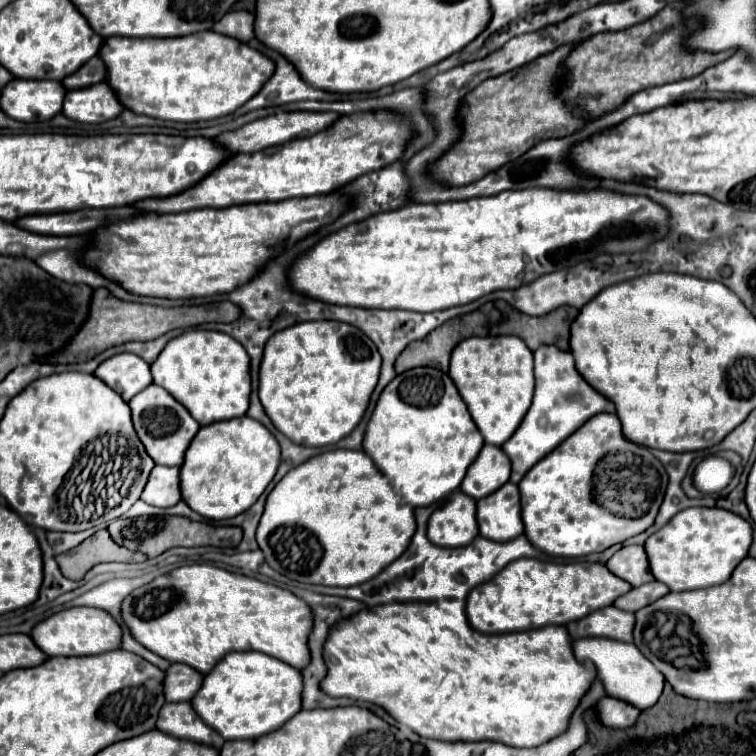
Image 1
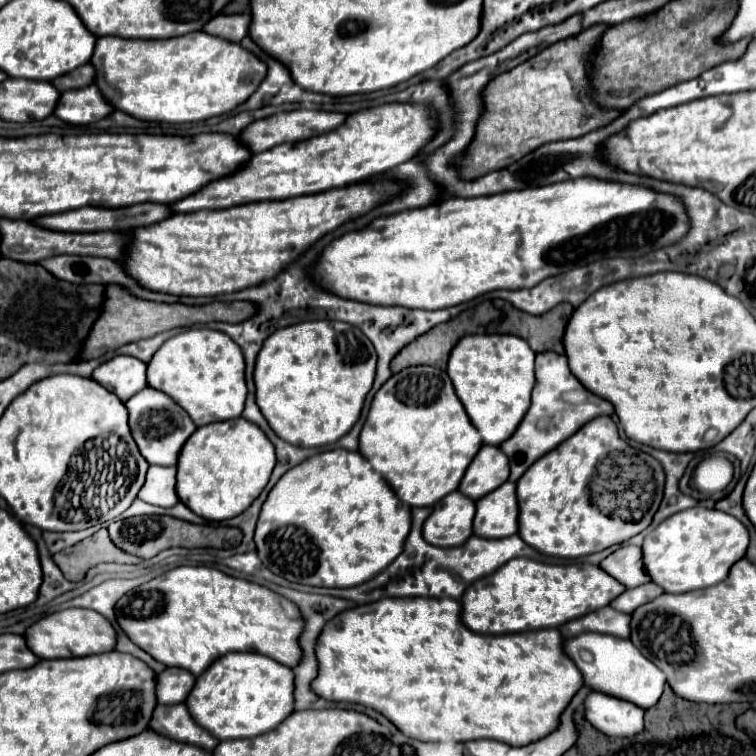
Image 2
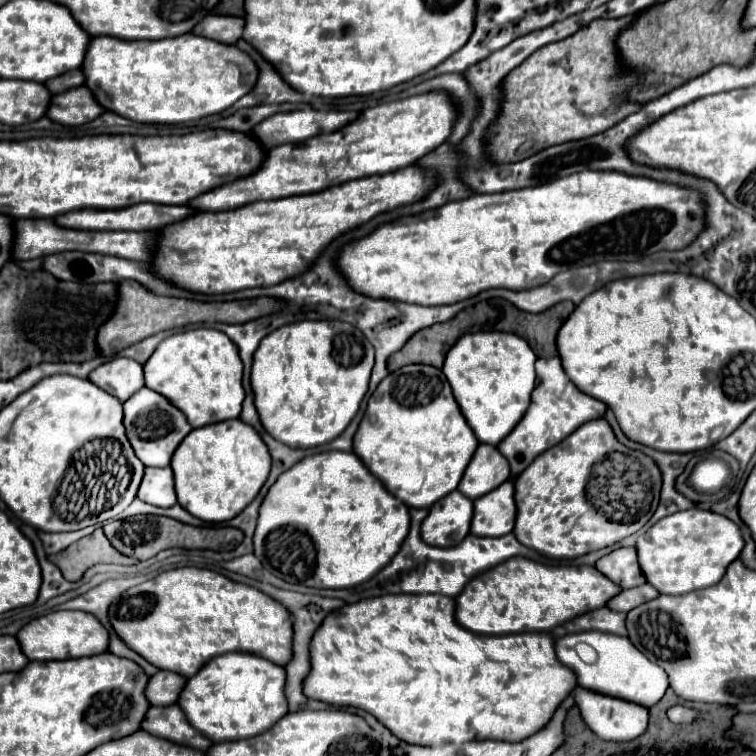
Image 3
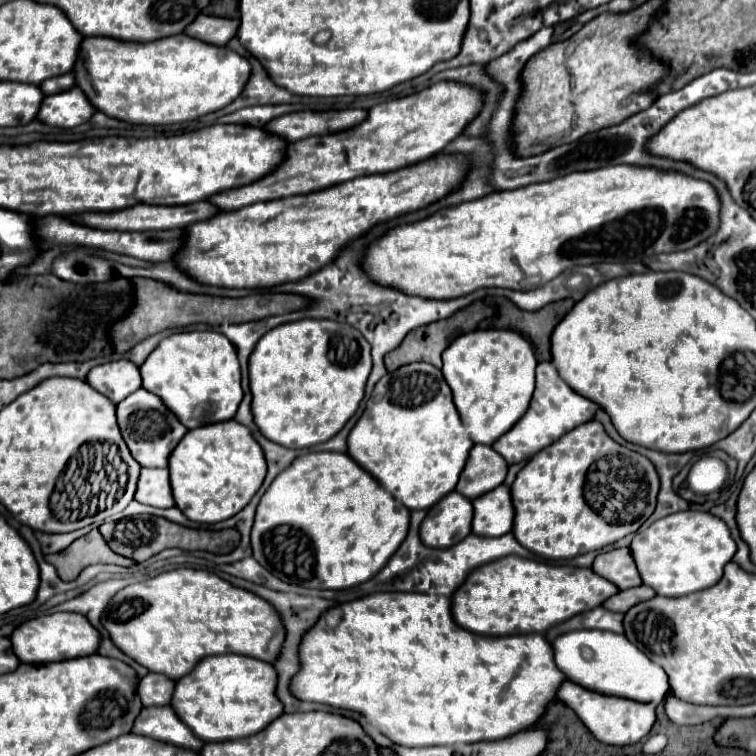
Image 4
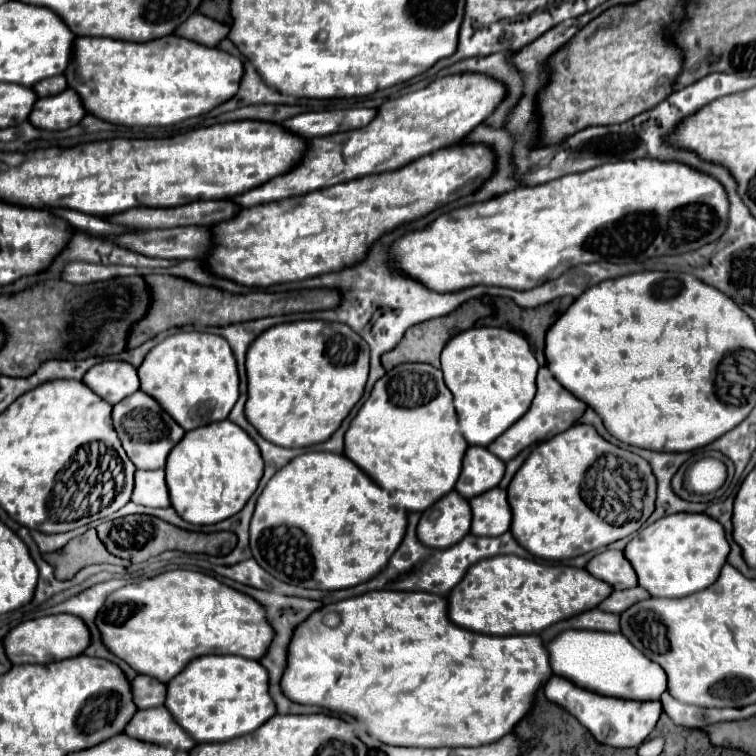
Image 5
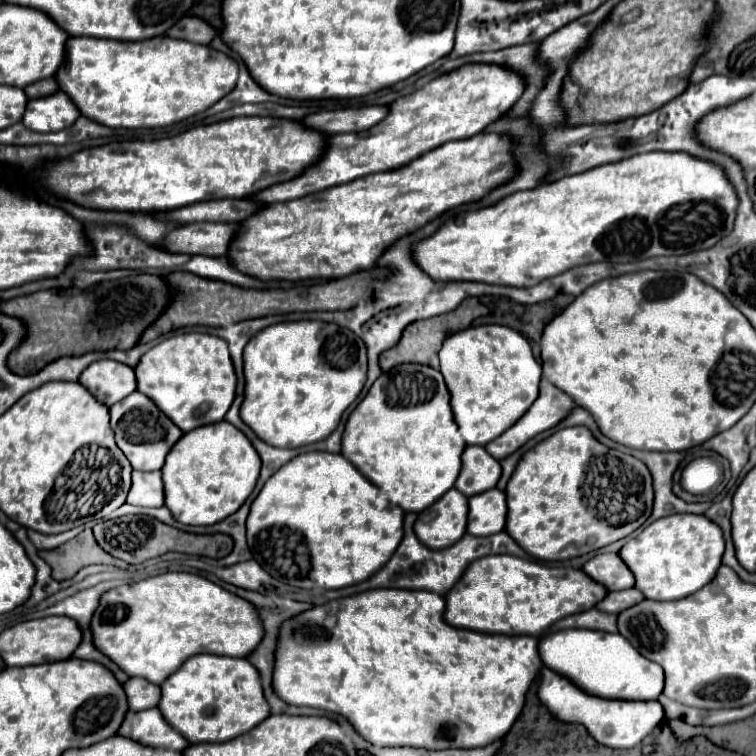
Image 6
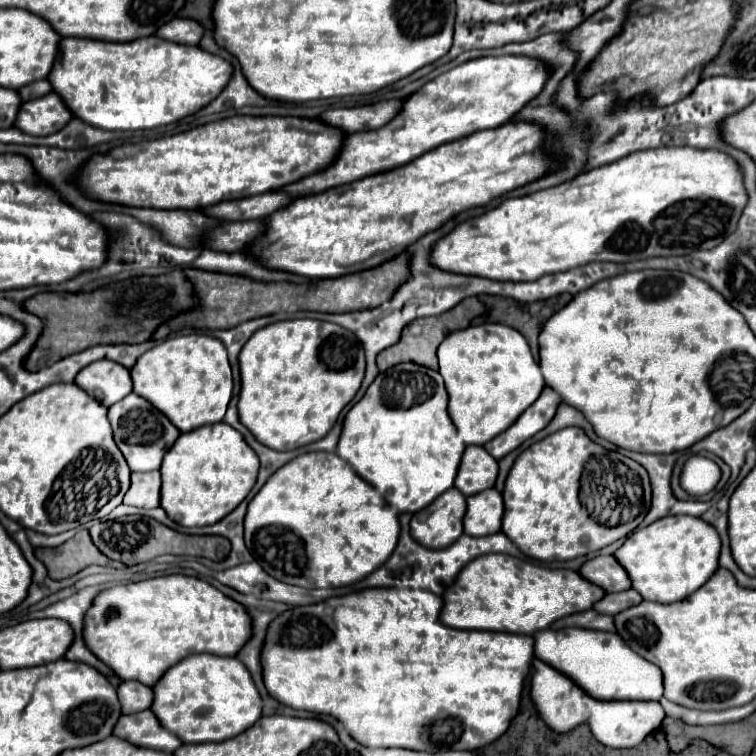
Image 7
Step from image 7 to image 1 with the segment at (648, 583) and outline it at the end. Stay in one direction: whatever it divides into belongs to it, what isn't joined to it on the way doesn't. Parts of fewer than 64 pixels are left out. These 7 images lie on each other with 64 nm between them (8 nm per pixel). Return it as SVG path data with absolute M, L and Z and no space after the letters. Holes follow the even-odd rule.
M686 508L678 512L662 530L658 530L658 534L652 534L646 540L646 554L654 578L666 584L672 592L682 592L682 590L710 588L726 582L732 576L734 568L748 556L750 546L752 546L752 526L742 516L722 508Z

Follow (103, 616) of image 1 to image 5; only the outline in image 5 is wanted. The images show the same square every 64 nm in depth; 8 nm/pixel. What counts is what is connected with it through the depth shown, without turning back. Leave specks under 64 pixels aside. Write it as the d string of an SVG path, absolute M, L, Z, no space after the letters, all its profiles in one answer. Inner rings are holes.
M54 614L18 624L6 634L4 648L12 664L50 664L84 654L84 650L90 646L90 640L90 630L82 618L72 614Z

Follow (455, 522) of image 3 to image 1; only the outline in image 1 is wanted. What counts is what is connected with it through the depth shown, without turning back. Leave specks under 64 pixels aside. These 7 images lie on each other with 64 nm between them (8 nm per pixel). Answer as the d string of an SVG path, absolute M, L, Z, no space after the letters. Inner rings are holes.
M454 492L440 508L436 508L428 522L430 542L446 548L462 548L478 536L476 500Z

